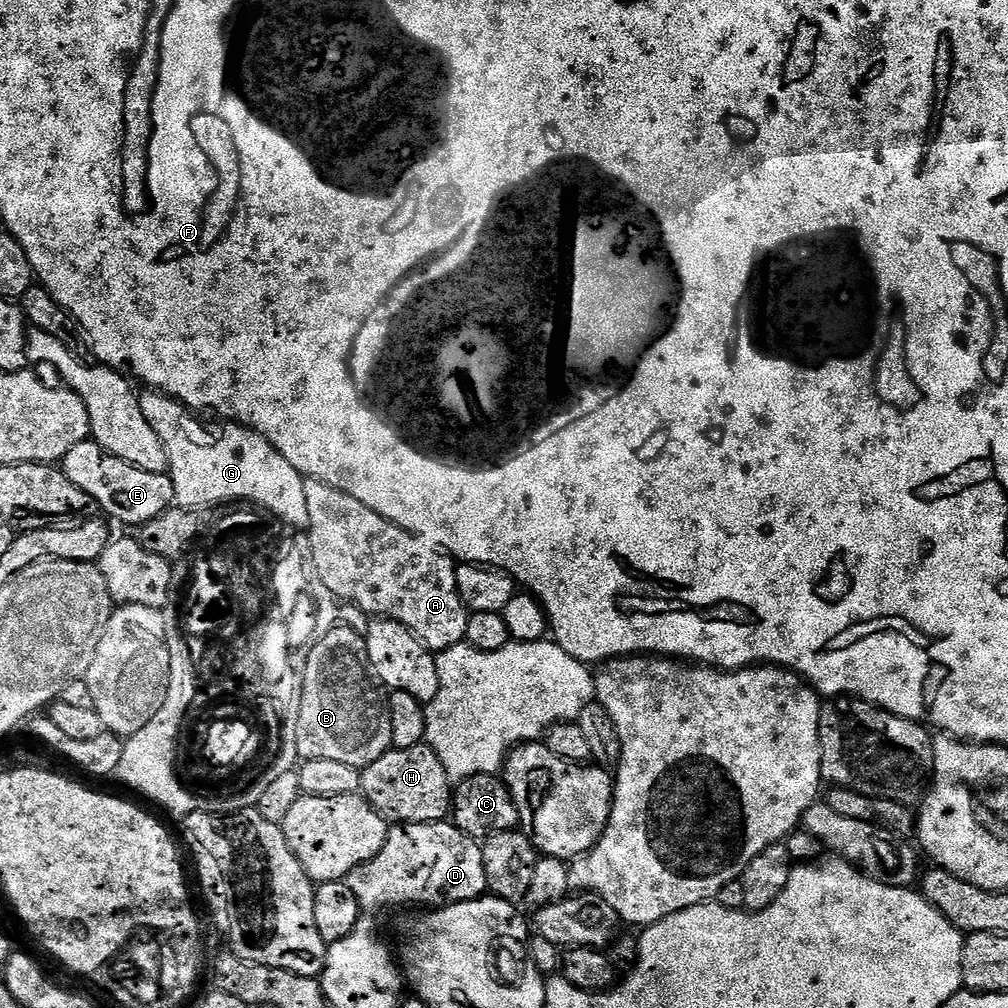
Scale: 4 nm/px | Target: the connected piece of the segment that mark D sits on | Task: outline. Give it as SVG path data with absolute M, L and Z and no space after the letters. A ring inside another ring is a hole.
M451 822L392 824L386 846L370 862L352 871L346 882L365 913L403 904L424 904L420 906L435 910L445 904L476 900L488 892L481 841L470 838Z

